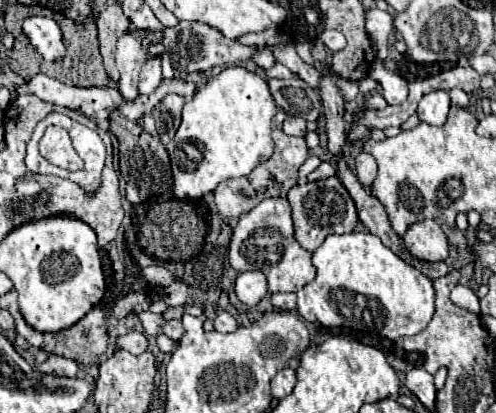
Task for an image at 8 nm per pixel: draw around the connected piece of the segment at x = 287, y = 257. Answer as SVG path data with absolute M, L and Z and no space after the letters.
M265 198L253 210L243 214L233 228L233 236L227 248L227 258L233 270L249 272L261 270L267 276L269 292L297 292L301 286L315 278L315 266L311 264L311 252L303 250L293 238L291 206L285 198Z

